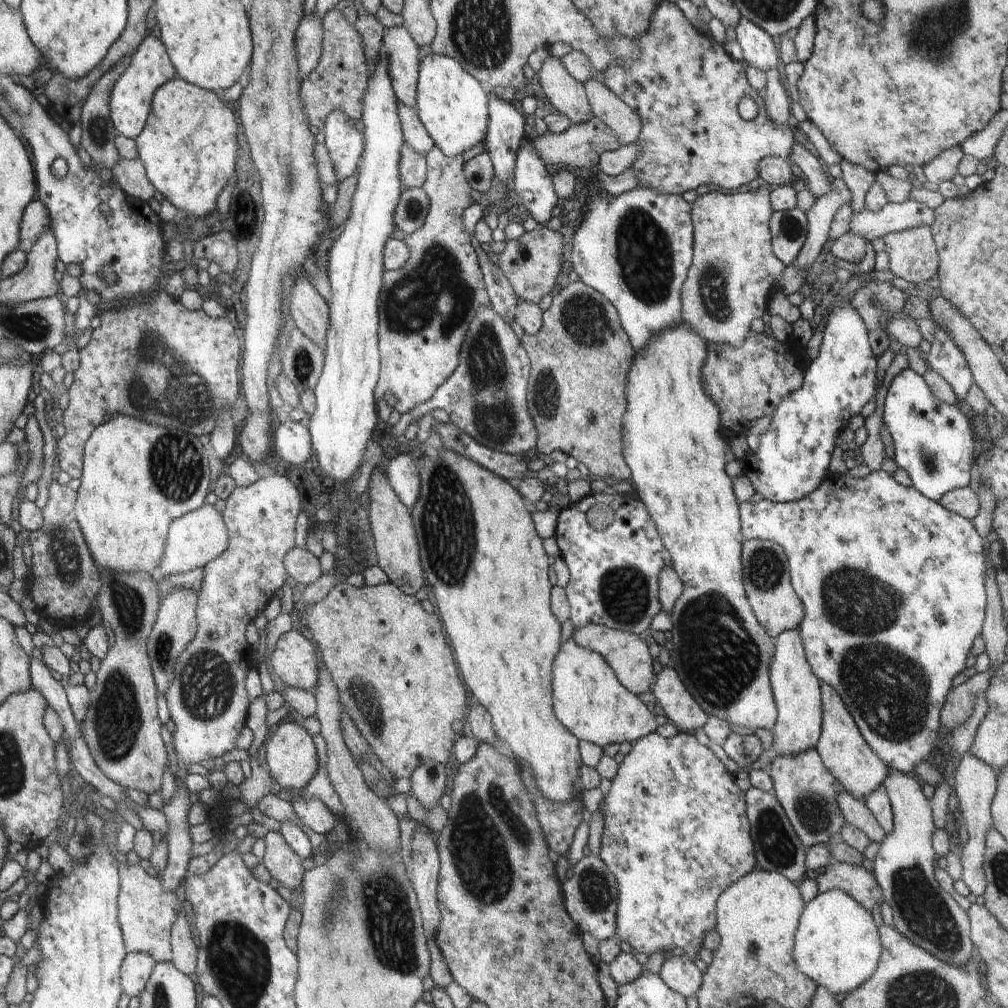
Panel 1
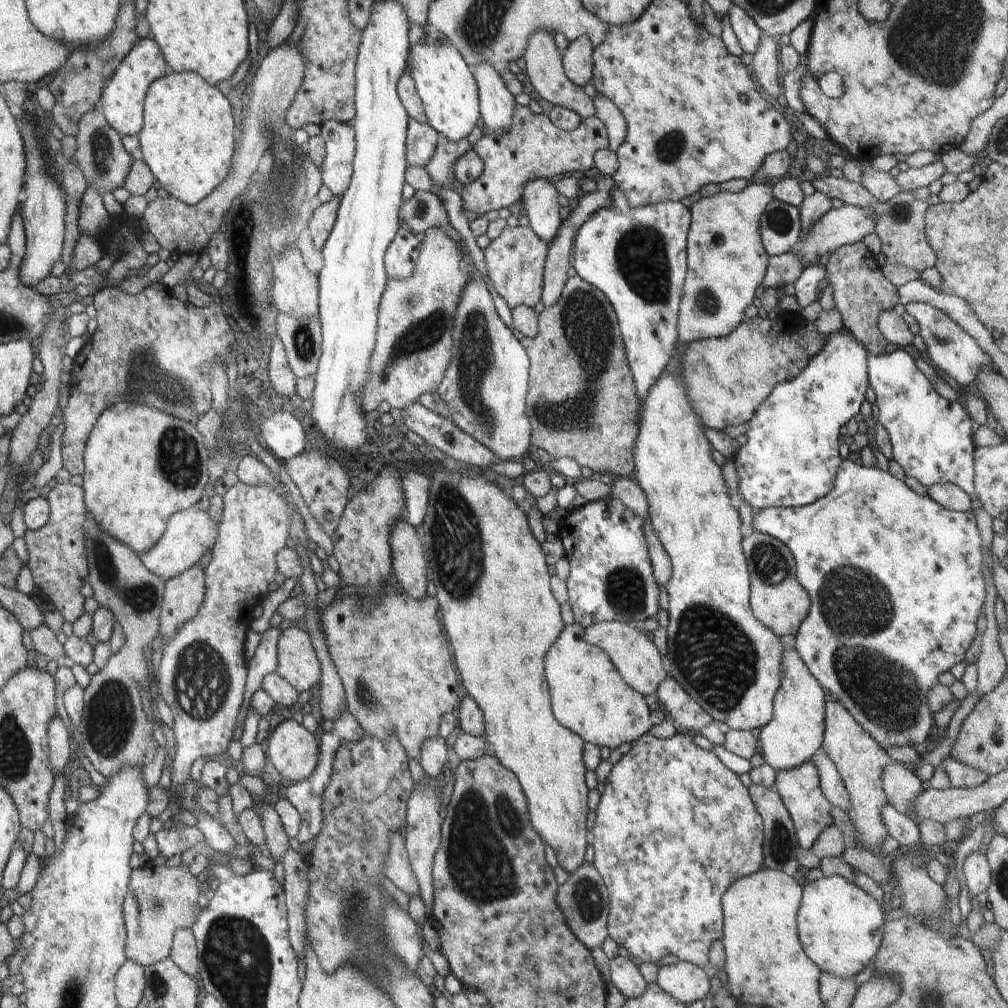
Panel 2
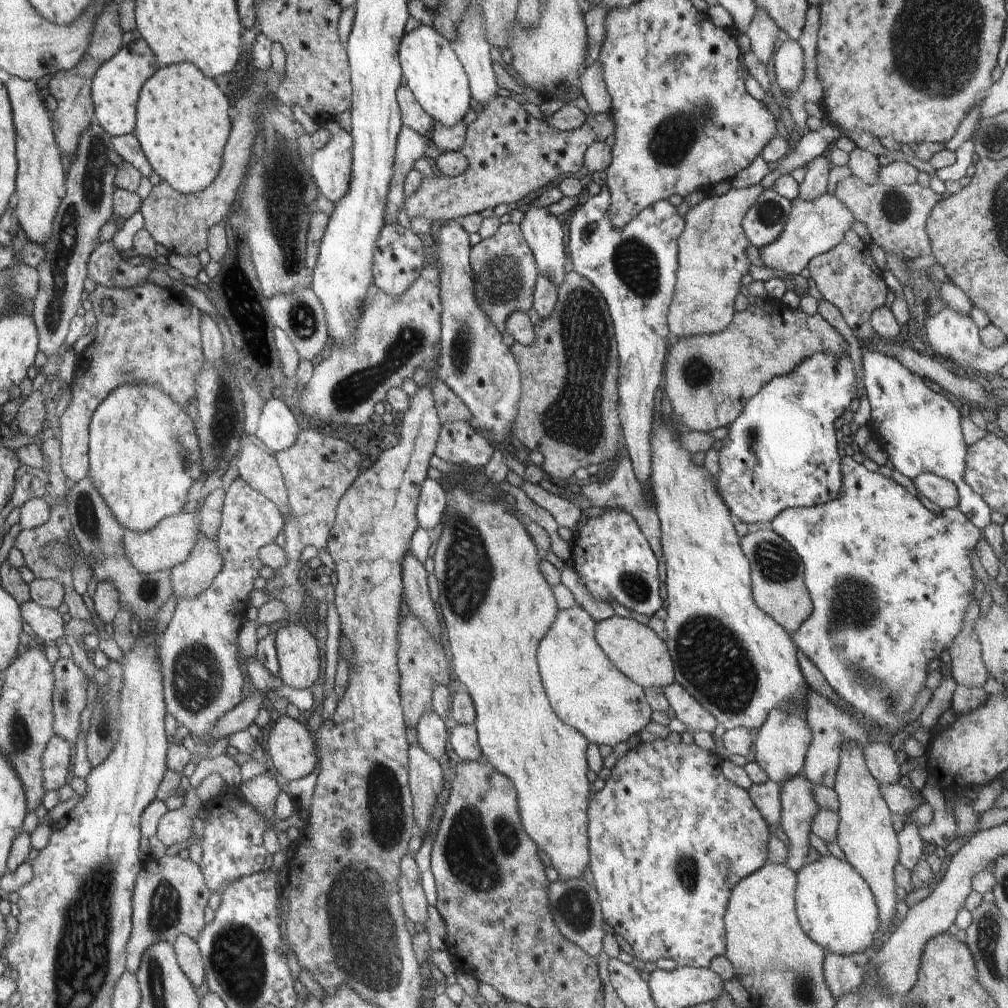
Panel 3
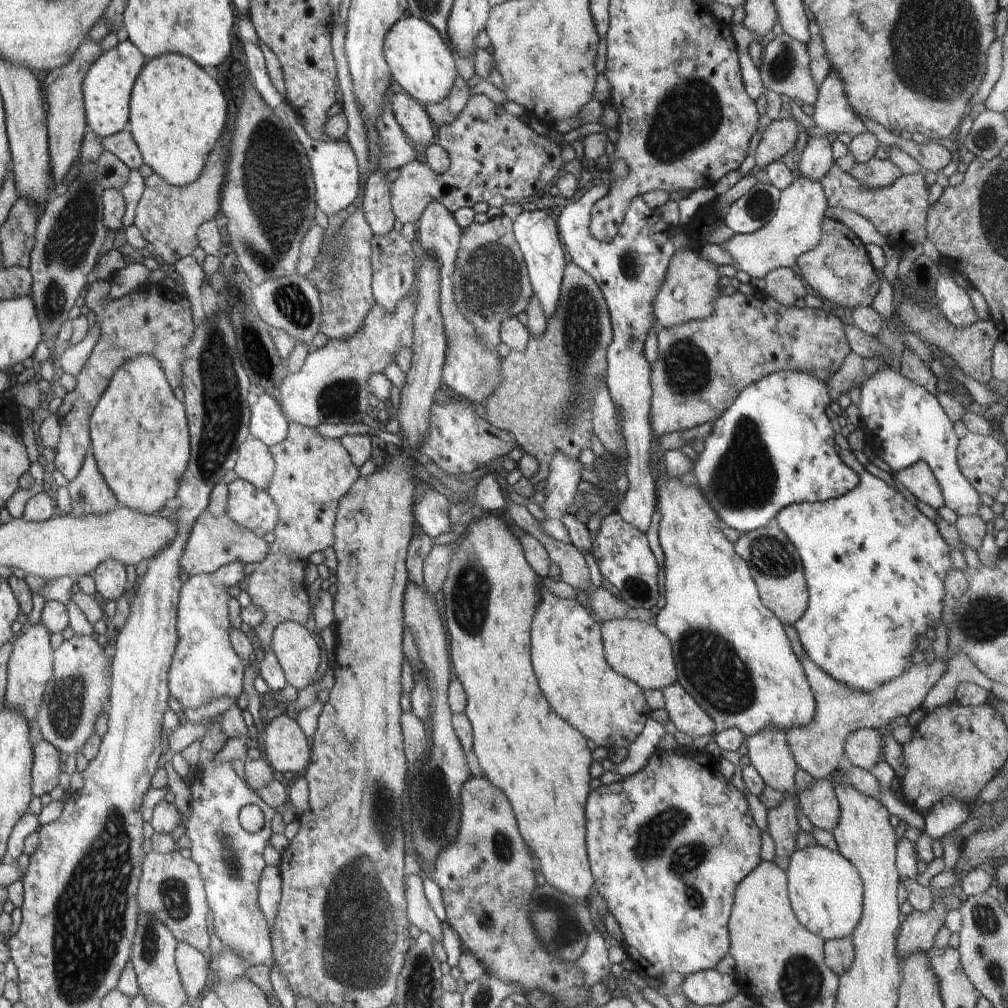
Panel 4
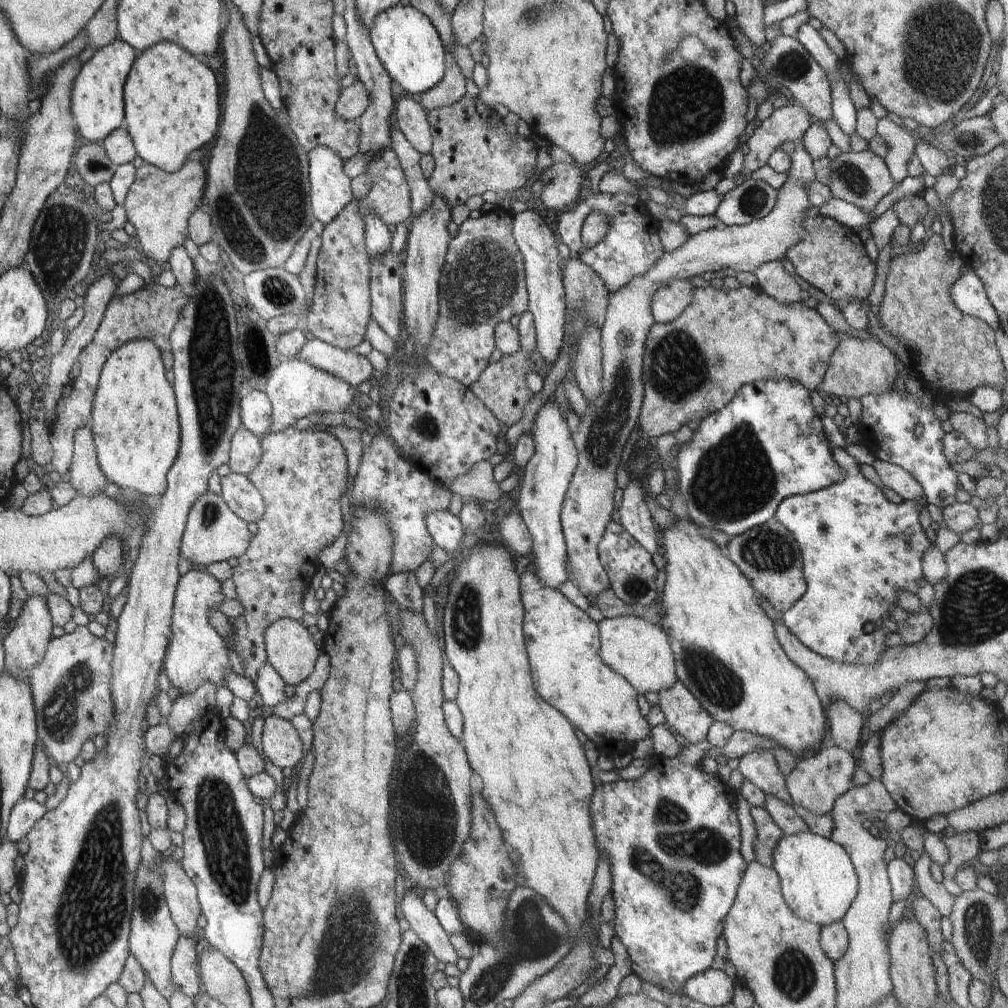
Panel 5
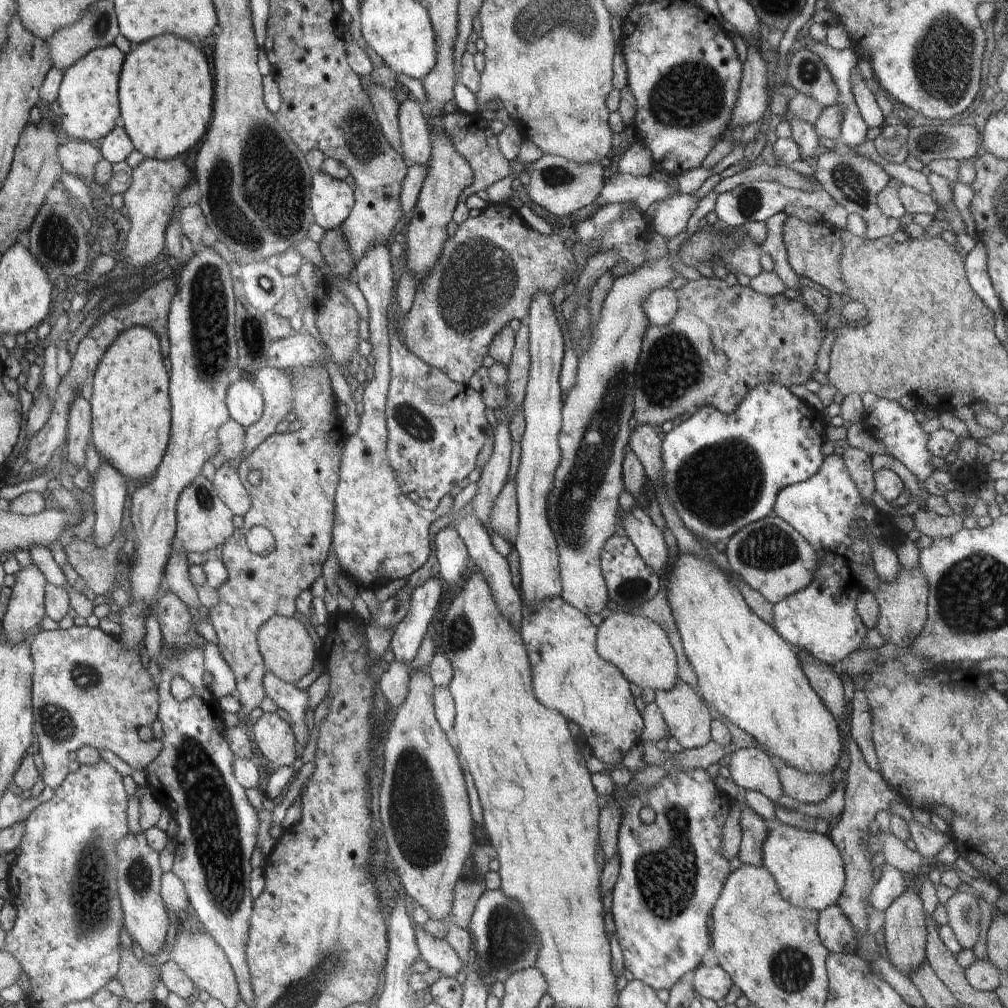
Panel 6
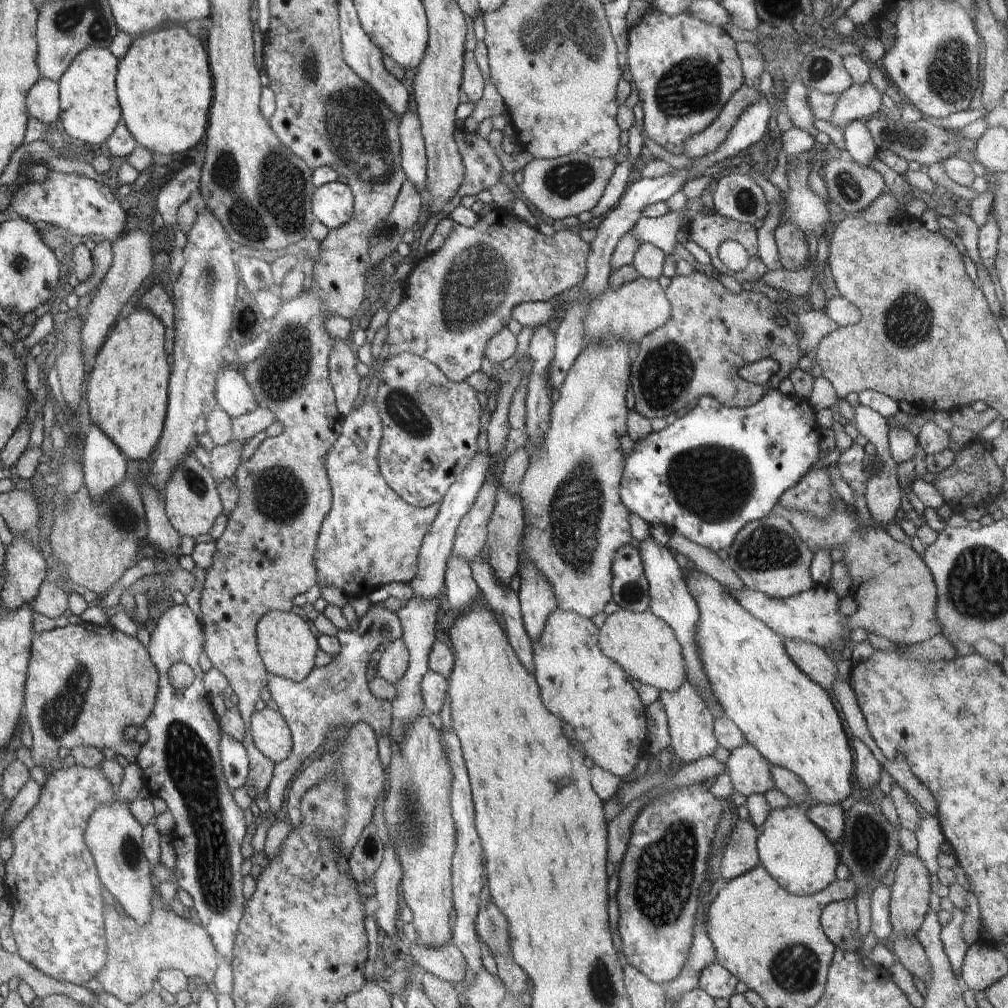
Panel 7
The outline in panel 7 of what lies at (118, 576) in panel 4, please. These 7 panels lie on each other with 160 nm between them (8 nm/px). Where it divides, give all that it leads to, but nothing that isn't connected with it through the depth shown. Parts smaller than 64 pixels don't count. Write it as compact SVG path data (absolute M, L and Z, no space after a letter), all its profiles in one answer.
M90 424L82 437L80 462L84 485L93 503L126 479L128 459L96 425Z

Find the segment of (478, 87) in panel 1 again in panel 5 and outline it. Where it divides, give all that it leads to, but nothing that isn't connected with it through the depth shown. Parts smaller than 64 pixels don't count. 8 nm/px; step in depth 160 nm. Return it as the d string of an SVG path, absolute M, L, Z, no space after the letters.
M398 3L381 12L375 18L369 37L391 80L396 80L407 92L422 95L442 80L446 50L436 26L432 26L430 20L412 5L402 6Z

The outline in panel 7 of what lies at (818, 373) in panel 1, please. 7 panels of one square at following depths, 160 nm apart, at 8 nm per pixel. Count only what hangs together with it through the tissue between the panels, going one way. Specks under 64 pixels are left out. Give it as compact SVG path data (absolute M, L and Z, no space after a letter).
M771 358L760 359L747 364L746 368L742 367L740 369L740 376L751 383L760 384L765 388L766 393L761 400L752 406L739 409L738 407L724 406L711 396L700 397L696 406L688 411L686 415L677 418L673 424L667 425L661 431L653 430L648 436L635 443L634 450L627 457L625 456L623 475L619 488L620 498L629 512L638 514L642 520L648 522L649 526L652 524L664 524L670 534L680 533L682 536L689 538L696 544L713 550L715 553L720 548L728 550L729 546L734 542L738 531L742 530L745 524L768 517L770 511L777 504L780 496L782 496L782 493L793 487L816 464L816 461L820 459L819 442L821 441L822 431L818 426L815 412L806 398L800 398L797 395L791 397L782 393L780 389L769 388L767 386L769 380L778 371L779 362Z

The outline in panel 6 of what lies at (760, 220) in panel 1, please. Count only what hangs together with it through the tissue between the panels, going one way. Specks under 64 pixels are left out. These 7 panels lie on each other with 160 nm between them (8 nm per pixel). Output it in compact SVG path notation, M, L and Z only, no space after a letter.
M668 287L654 289L643 302L643 309L652 325L670 324L679 309L676 291Z

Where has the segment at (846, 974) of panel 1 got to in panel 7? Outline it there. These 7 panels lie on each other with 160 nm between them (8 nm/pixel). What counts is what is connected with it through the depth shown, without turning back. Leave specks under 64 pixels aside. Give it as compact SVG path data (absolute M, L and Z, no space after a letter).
M795 804L785 809L772 809L759 830L757 851L761 865L778 884L796 896L823 891L836 879L839 864L836 846L807 816L808 804Z

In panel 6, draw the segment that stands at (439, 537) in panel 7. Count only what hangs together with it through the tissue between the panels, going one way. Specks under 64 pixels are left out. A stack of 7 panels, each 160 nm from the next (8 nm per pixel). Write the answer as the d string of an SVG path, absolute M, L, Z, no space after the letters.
M437 578L428 580L421 587L416 587L411 594L411 607L408 616L402 619L402 622L395 628L395 633L390 642L390 648L392 648L395 660L405 664L407 668L409 668L410 662L416 658L420 643L428 632L430 620L432 620L432 616L434 616L434 612L436 612L436 608L440 604L440 594L442 594L442 587Z

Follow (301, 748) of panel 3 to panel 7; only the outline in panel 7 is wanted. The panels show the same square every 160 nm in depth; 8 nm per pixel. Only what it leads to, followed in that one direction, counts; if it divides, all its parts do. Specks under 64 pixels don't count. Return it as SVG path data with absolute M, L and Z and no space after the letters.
M268 707L254 711L250 730L256 748L274 764L285 761L292 752L291 730L284 717Z

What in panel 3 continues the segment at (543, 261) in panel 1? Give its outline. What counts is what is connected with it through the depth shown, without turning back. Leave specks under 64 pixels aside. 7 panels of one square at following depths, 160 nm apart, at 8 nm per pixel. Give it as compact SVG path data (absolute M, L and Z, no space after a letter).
M501 224L487 239L471 248L470 262L474 271L475 295L489 321L504 333L505 322L514 311L528 311L533 307L533 292L539 275L532 250L526 244L520 225Z

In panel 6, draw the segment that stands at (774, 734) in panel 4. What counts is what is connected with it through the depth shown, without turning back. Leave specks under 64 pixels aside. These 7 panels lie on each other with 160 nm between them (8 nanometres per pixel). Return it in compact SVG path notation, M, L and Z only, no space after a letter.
M741 748L731 754L728 769L737 786L761 792L776 803L785 792L772 763L762 749Z

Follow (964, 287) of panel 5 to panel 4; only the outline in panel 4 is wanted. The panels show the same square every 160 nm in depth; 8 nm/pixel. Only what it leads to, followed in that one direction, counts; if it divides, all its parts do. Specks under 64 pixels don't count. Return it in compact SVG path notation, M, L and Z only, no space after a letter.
M939 274L936 279L935 294L939 299L940 311L957 329L965 329L979 321L970 297L952 277Z

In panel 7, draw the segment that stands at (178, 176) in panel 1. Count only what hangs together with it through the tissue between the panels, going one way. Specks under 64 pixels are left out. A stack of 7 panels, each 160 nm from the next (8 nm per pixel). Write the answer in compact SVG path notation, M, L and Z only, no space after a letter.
M176 25L132 40L126 55L117 64L115 85L121 120L146 150L166 156L182 154L204 141L213 97L213 78L200 40L192 37L185 27Z

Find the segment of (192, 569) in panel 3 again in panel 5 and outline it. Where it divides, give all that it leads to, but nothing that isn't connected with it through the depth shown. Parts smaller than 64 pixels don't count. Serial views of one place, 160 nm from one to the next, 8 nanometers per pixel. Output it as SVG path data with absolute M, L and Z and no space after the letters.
M206 492L199 497L198 502L194 503L187 516L186 528L181 538L181 556L191 560L198 568L205 569L212 562L224 562L224 560L228 560L232 556L241 557L250 546L252 537L253 535L248 530L248 523L238 518L238 515L230 510L230 507L220 495Z

